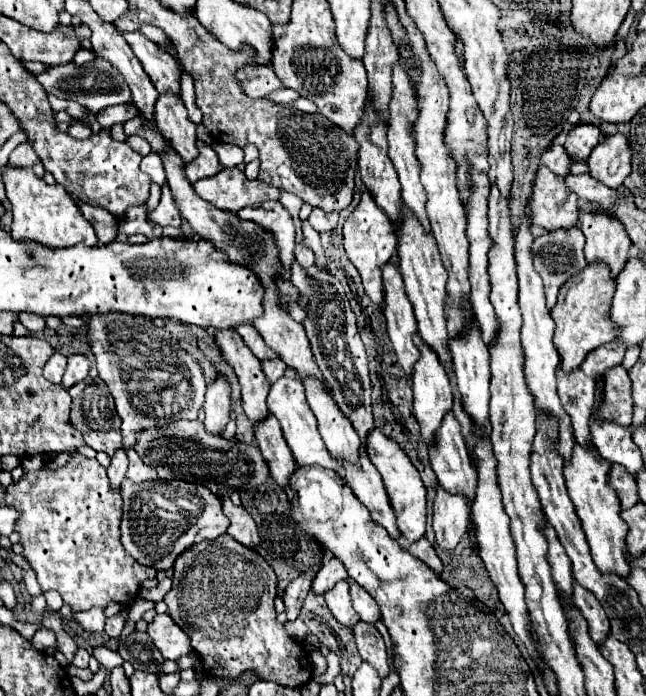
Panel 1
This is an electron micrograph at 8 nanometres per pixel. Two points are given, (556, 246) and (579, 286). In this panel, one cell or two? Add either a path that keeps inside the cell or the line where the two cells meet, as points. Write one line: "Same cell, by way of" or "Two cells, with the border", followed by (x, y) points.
Two cells, with the border (550, 309), (557, 303), (561, 286), (569, 278), (575, 277), (581, 270), (586, 269), (588, 263)

